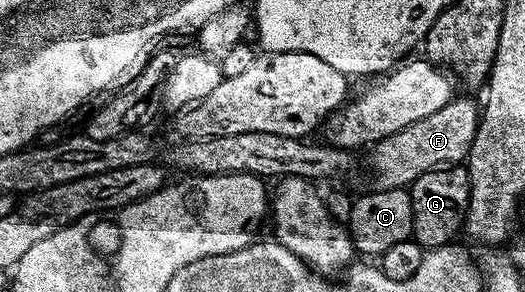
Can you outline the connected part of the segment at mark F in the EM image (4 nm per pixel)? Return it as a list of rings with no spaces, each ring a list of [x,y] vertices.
[[[452,97],[437,113],[421,121],[413,121],[413,125],[405,125],[397,133],[385,137],[374,144],[371,151],[371,171],[375,174],[374,186],[384,191],[390,187],[410,188],[417,177],[435,171],[439,167],[454,167],[462,164],[473,145],[473,137],[479,124],[480,104],[471,99]]]

